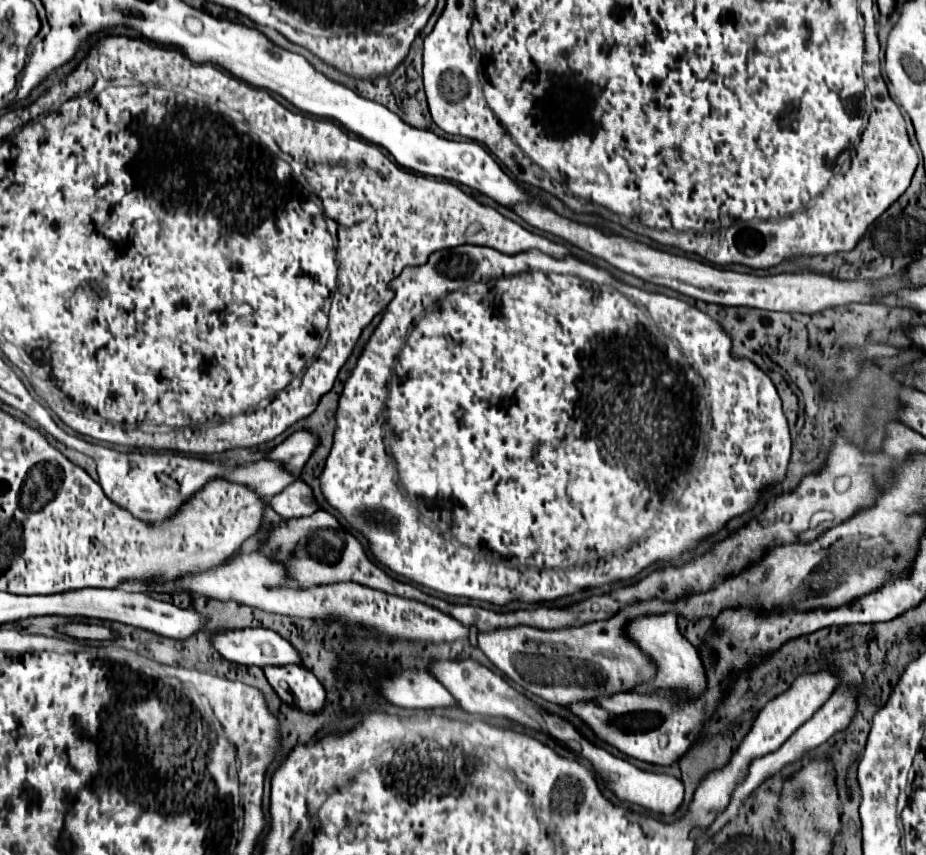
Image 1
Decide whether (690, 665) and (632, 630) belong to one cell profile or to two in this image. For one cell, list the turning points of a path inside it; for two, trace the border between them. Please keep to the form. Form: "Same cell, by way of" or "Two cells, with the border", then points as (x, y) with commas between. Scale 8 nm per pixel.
Same cell, by way of (683, 654)

